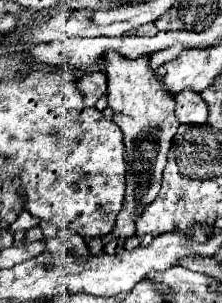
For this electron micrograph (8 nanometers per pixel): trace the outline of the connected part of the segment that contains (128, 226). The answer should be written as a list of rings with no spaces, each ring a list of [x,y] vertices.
[[[106,54],[108,70],[108,106],[112,108],[112,120],[124,132],[124,162],[126,162],[126,196],[124,206],[116,218],[114,228],[103,236],[103,244],[114,238],[130,238],[136,234],[136,218],[144,208],[154,202],[160,190],[162,172],[166,166],[166,154],[170,150],[172,138],[178,130],[178,120],[174,114],[174,98],[162,90],[162,82],[156,80],[154,72],[148,68],[148,58],[138,58],[138,62],[126,62],[118,54]]]

